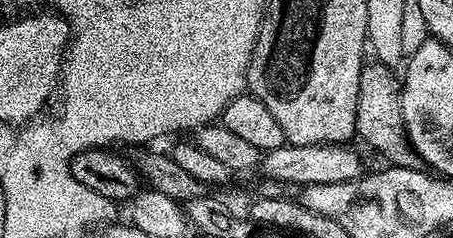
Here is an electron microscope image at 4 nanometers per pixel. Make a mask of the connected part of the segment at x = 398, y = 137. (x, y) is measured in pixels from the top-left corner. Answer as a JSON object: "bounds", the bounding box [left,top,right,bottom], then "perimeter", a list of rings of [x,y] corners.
{"bounds":[356,63,416,166],"perimeter":[[[377,63],[363,64],[360,75],[360,99],[356,109],[357,136],[363,137],[378,153],[387,157],[390,165],[413,166],[416,154],[406,136],[402,121],[402,83],[391,66]]]}

